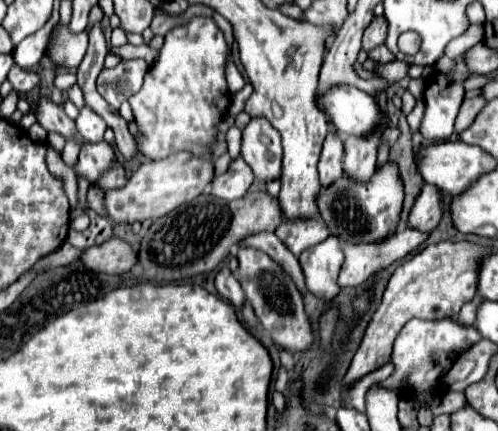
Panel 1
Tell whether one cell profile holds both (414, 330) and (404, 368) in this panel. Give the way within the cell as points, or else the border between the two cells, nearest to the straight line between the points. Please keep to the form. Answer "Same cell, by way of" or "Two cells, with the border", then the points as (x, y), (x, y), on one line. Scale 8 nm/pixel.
Same cell, by way of (408, 349)

